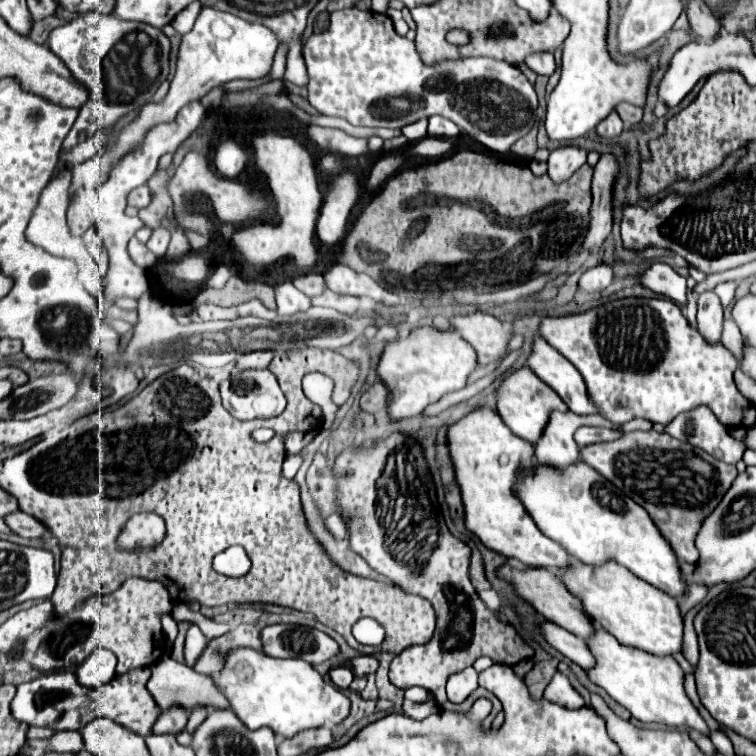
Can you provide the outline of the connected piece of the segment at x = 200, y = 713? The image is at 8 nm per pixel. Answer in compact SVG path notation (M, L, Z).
M196 708L196 712L190 712L188 716L188 724L186 724L186 730L192 734L200 724L202 720L208 716L208 708Z

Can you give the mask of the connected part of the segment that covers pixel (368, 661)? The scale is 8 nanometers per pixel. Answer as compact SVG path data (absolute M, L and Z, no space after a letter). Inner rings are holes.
M360 655L360 658L348 658L350 670L355 677L362 677L376 672L379 660L372 655Z

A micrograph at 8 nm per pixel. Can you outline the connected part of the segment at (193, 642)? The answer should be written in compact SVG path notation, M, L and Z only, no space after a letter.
M190 624L188 632L186 632L186 644L184 644L184 660L186 666L194 666L196 660L200 658L200 652L204 652L208 640L204 638L204 634L200 632L200 628L196 624Z

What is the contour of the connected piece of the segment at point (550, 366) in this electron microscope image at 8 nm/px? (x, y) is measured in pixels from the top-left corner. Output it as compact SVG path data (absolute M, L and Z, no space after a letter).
M542 336L534 338L532 352L528 356L528 366L542 382L546 382L552 390L556 390L556 394L574 414L598 412L588 398L582 374L576 370L574 364L570 364L570 360L566 360L560 352L556 352L556 348L552 348Z

